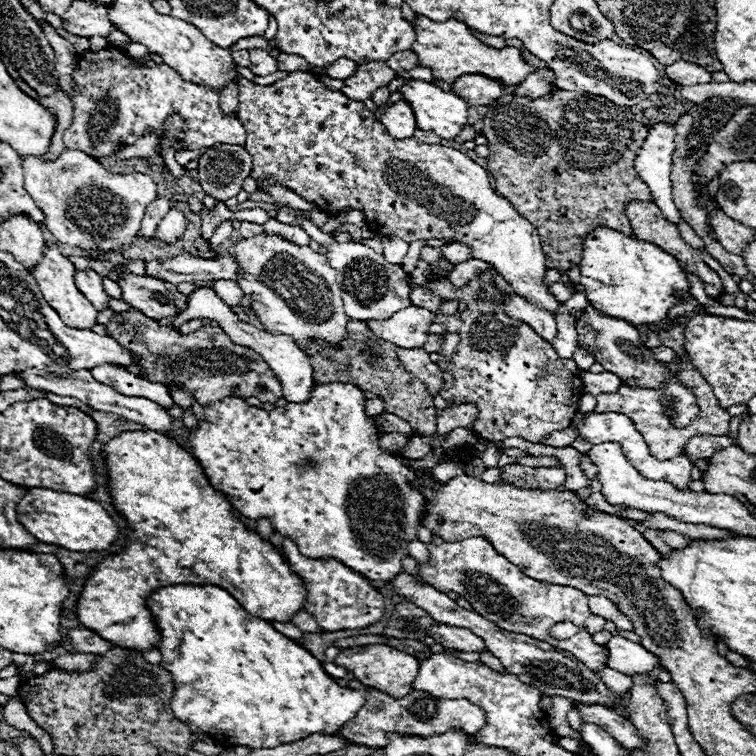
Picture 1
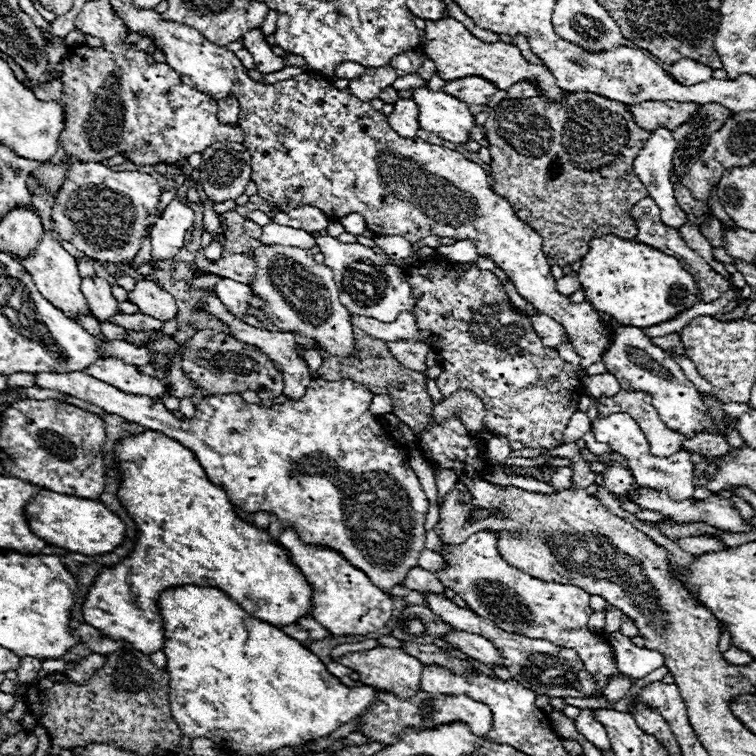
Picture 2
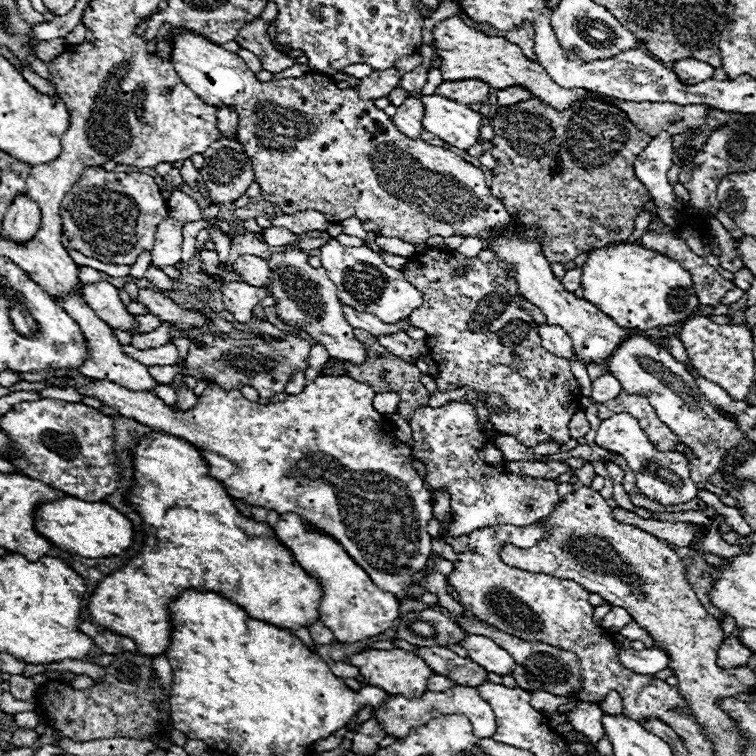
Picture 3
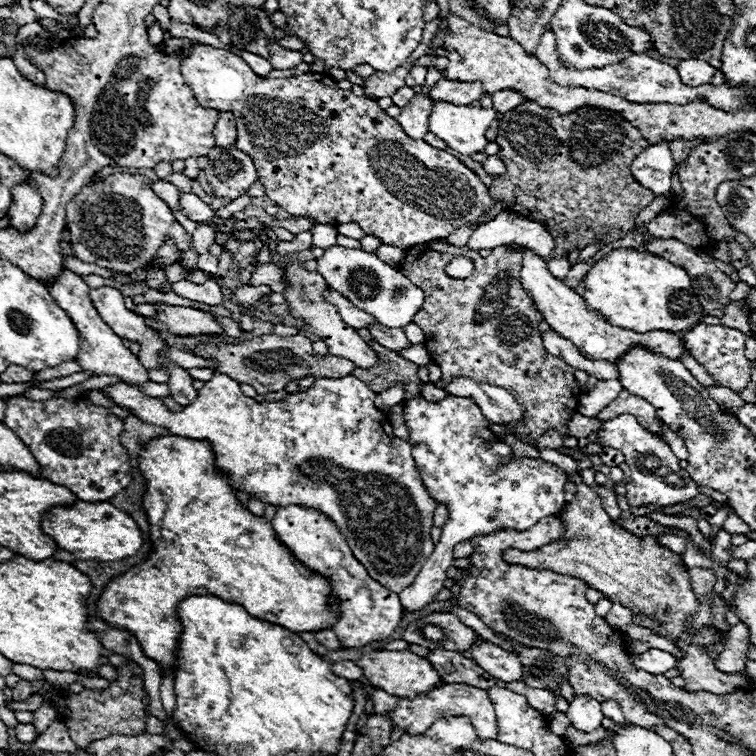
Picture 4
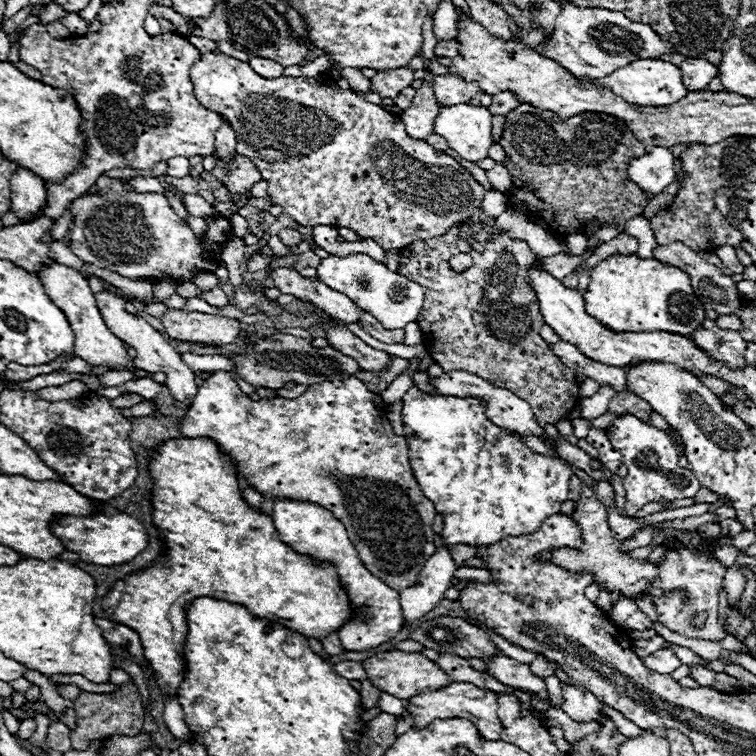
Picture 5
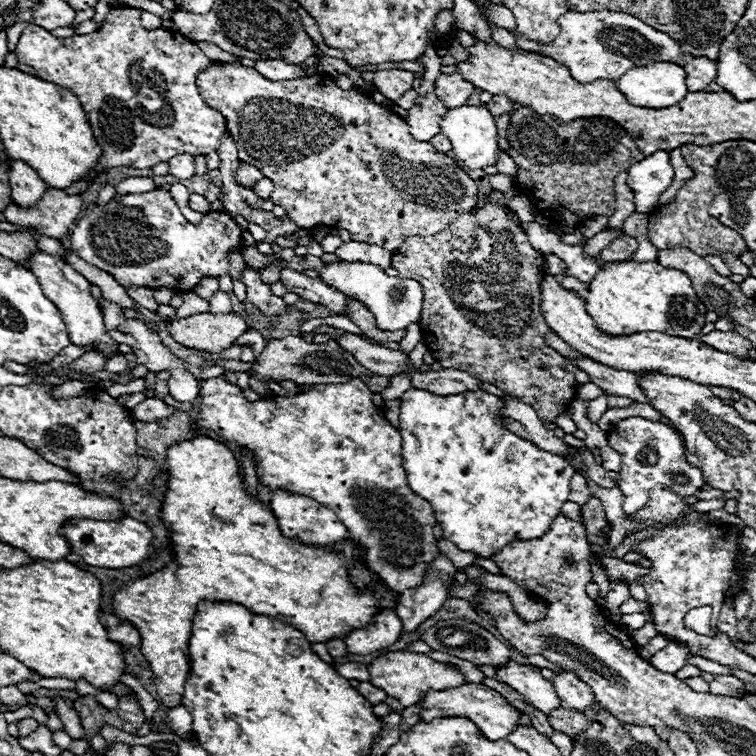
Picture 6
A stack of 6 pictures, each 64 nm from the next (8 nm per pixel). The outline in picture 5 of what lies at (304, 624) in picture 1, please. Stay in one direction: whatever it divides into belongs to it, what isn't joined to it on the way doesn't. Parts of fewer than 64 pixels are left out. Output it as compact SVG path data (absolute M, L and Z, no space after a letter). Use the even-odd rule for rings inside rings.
M330 634L330 636L322 638L320 642L324 644L324 650L326 650L330 656L336 656L336 654L342 654L342 652L344 652L344 648L342 648L342 644L340 644L340 640L338 640L338 634Z

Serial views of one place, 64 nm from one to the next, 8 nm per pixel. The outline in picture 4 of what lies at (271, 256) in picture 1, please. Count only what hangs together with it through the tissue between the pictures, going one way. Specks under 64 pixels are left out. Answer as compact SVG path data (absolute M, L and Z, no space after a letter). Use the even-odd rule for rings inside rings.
M290 260L288 264L278 264L278 266L284 268L286 276L288 276L290 290L284 292L284 296L286 296L286 302L290 304L290 308L292 308L292 316L294 318L302 318L302 322L306 322L306 326L310 326L312 332L318 334L320 340L324 340L328 344L328 352L332 356L348 358L358 368L372 368L372 366L376 366L378 364L376 352L356 334L354 328L350 328L348 324L342 322L342 318L338 316L338 312L336 312L336 308L332 304L324 302L322 290L328 288L328 284L324 282L324 278L318 272L306 272L296 260Z

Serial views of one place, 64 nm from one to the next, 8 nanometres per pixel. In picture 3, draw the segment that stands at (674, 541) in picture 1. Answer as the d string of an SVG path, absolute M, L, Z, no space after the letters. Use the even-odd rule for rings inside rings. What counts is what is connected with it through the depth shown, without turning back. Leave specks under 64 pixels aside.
M714 516L708 524L708 536L704 538L702 542L702 548L706 552L712 552L712 554L718 554L718 556L724 556L724 558L732 558L732 556L738 556L738 554L744 554L744 552L750 552L750 546L752 544L740 544L740 546L730 546L726 544L720 534L718 534L718 528L720 526L720 518Z

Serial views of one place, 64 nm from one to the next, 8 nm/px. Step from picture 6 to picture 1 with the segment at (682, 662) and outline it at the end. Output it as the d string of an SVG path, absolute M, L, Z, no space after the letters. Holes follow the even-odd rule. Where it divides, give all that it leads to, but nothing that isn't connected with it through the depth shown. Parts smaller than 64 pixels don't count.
M612 634L606 648L608 648L608 666L622 674L628 676L646 674L660 666L660 658L656 658L656 654L646 652L642 644L630 642L618 634Z

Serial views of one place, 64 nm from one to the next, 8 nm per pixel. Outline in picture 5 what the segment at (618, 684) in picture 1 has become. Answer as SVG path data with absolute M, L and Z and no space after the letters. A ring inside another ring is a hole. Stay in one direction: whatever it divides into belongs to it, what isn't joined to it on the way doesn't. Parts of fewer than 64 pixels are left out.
M604 706L602 708L602 714L608 714L616 724L618 724L618 728L620 728L620 732L624 734L624 736L628 736L628 738L636 738L636 736L640 736L644 730L642 728L638 728L636 724L632 724L630 720L626 720L624 716L620 716L616 710L612 710L610 706Z

